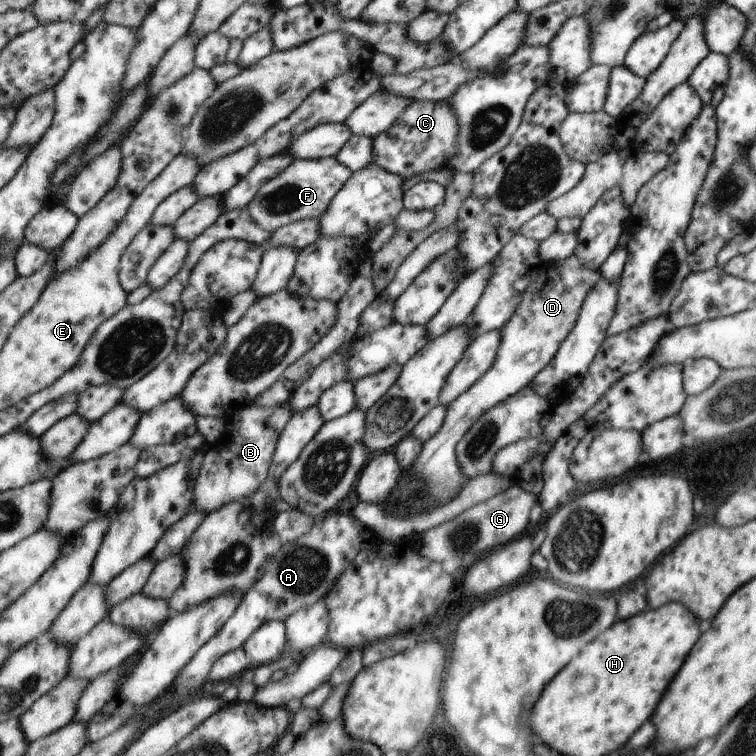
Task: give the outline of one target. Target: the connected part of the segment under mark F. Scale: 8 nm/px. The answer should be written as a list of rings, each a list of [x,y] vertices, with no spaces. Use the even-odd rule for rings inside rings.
[[[335,157],[295,159],[275,178],[267,180],[247,206],[247,214],[261,230],[272,233],[279,227],[305,218],[318,218],[353,173]]]

